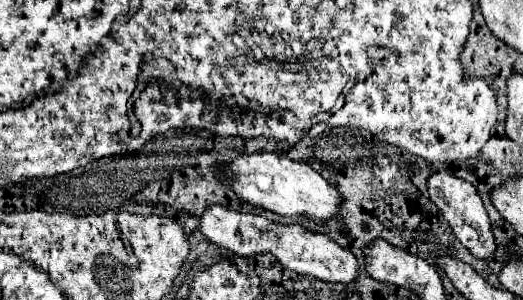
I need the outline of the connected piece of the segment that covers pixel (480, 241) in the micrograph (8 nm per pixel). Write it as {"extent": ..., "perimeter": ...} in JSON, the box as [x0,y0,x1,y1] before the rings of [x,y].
{"extent":[428,170,496,258],"perimeter":[[[438,170],[438,172],[434,172],[428,178],[428,192],[430,192],[430,200],[440,208],[440,212],[448,220],[448,224],[450,224],[452,232],[456,234],[456,238],[474,256],[478,256],[478,258],[490,258],[492,252],[496,250],[496,244],[494,244],[494,236],[492,236],[488,214],[486,214],[486,210],[482,206],[480,196],[476,194],[476,188],[472,186],[472,182],[456,178],[448,170]]]}

